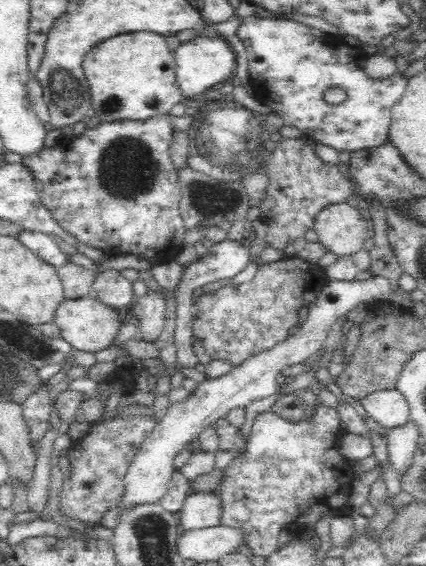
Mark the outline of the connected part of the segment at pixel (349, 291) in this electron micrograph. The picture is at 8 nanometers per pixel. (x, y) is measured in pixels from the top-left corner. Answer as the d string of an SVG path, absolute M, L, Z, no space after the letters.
M373 275L366 280L355 279L353 281L337 281L326 278L316 301L309 305L306 321L303 322L296 334L288 336L285 341L271 349L248 357L241 365L233 366L233 369L227 374L215 379L206 379L198 384L184 400L176 403L170 402L165 415L159 422L156 422L154 430L142 443L142 447L130 464L126 477L127 491L123 494L119 507L115 511L109 511L103 517L102 527L114 529L118 521L118 514L124 508L131 508L136 504L160 502L160 499L167 494L172 477L177 472L174 465L176 456L186 450L187 444L199 437L201 431L209 423L225 417L227 411L233 407L246 407L256 399L273 395L280 384L280 371L283 367L305 362L313 354L320 352L331 327L338 325L346 314L357 307L359 303L385 300L391 292L390 281L379 275Z

